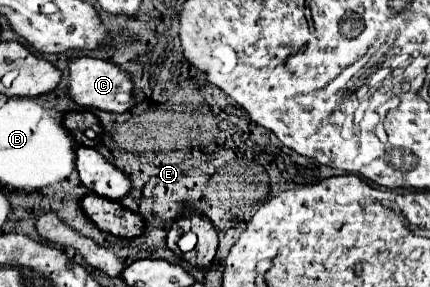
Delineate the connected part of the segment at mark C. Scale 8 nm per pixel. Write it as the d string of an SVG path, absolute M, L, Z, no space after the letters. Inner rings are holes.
M76 58L70 62L70 96L80 106L122 114L132 106L136 106L136 98L132 92L134 92L132 78L122 68L118 68L108 60Z

